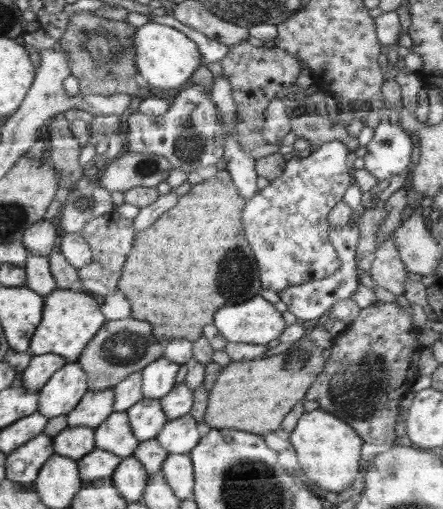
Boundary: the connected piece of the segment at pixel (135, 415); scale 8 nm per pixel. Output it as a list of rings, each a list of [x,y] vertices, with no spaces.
[[[143,399],[128,408],[126,412],[129,415],[134,436],[140,442],[155,439],[162,427],[168,422],[160,400]]]

